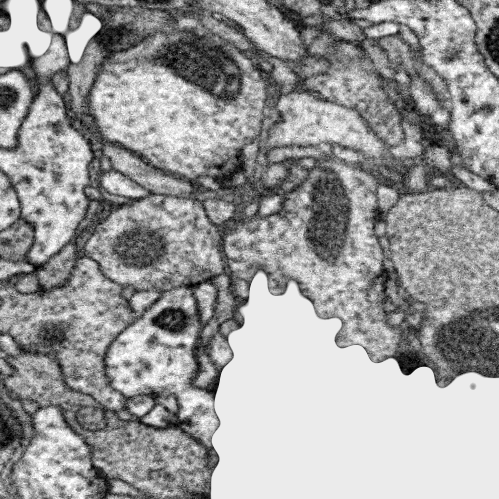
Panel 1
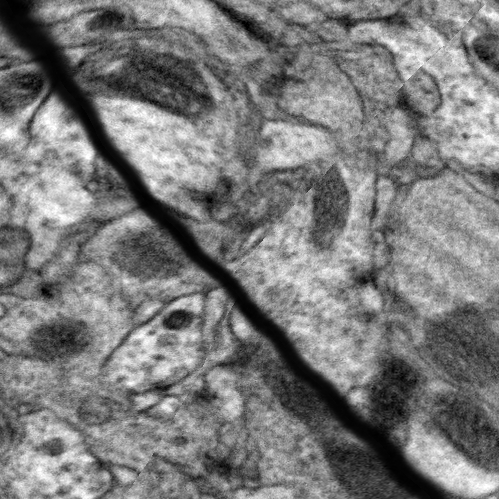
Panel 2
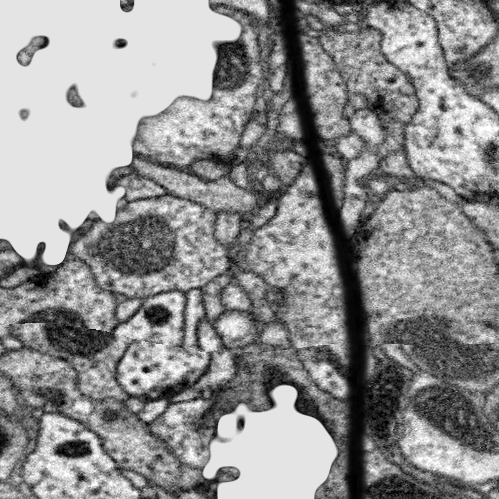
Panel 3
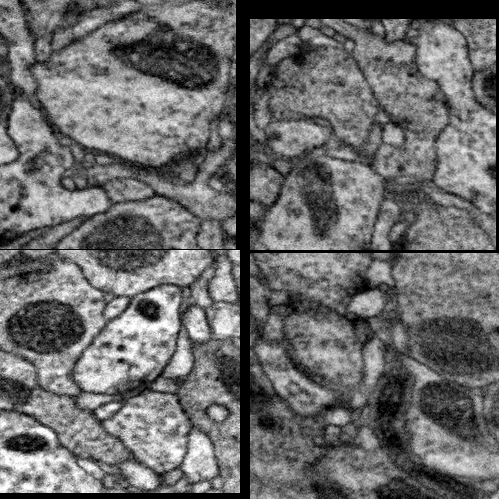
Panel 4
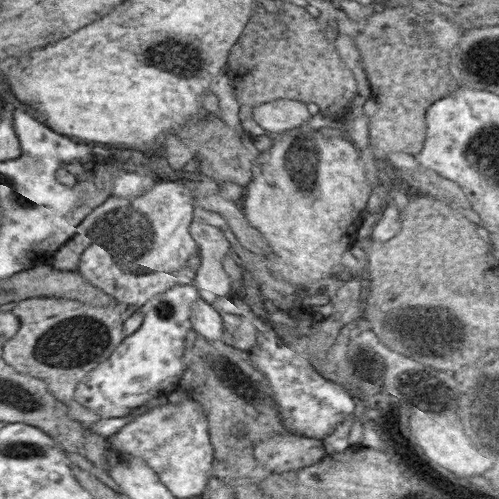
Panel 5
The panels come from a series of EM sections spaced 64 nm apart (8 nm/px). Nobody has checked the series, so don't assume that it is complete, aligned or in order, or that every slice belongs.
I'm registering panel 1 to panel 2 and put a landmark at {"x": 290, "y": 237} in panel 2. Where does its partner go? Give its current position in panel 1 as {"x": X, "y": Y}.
{"x": 289, "y": 232}

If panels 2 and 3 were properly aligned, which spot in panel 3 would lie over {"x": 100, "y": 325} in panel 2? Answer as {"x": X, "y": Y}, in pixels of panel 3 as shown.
{"x": 89, "y": 319}

